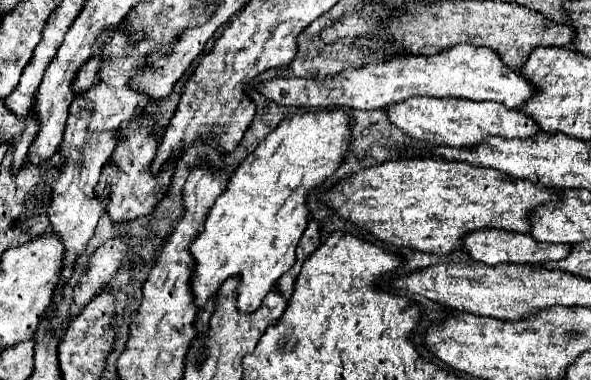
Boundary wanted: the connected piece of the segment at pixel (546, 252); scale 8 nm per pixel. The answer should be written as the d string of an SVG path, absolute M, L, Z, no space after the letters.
M480 230L474 234L466 236L464 242L464 250L478 262L484 264L500 264L500 262L512 262L512 264L542 264L548 260L562 260L570 254L572 246L570 244L544 244L544 242L536 242L532 236L522 236L522 234L514 234L508 230Z

